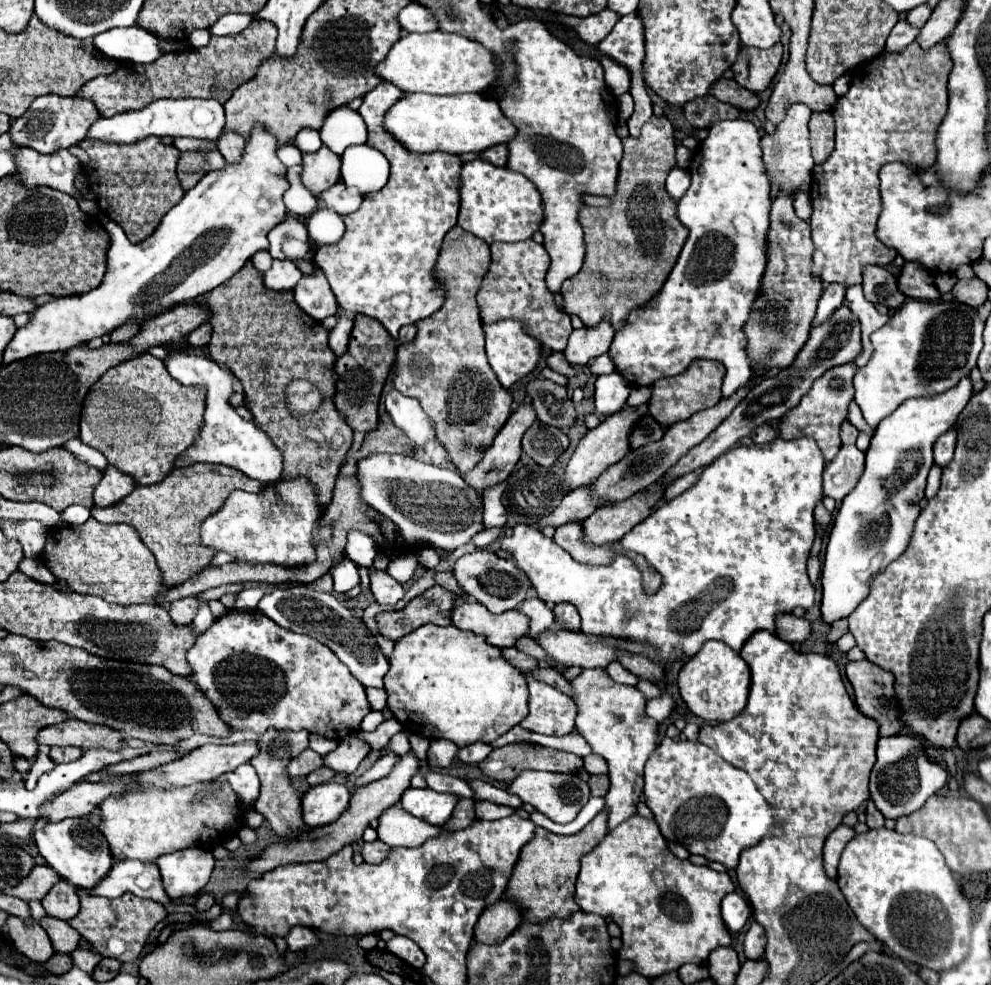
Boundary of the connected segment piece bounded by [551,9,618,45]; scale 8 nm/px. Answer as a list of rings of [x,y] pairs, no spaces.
[[[604,9],[598,15],[584,17],[584,19],[558,13],[551,13],[551,15],[555,16],[562,25],[572,27],[590,45],[600,43],[612,31],[612,27],[616,25],[616,19],[618,19],[618,15],[614,15],[614,11],[608,11],[608,9]]]

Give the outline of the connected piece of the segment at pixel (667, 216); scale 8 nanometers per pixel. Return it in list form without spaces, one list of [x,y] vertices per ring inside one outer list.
[[[652,117],[640,131],[640,137],[624,137],[624,157],[620,161],[620,173],[616,181],[616,193],[610,197],[610,205],[606,207],[588,207],[584,205],[578,213],[578,221],[584,229],[584,243],[586,243],[586,257],[582,269],[562,283],[562,297],[564,297],[564,311],[568,315],[578,315],[584,325],[598,327],[606,317],[610,317],[610,325],[614,331],[626,325],[630,311],[644,307],[652,301],[662,285],[666,283],[682,245],[688,237],[686,227],[678,223],[674,217],[676,201],[666,193],[665,181],[668,173],[676,167],[676,139],[674,129],[666,117]]]

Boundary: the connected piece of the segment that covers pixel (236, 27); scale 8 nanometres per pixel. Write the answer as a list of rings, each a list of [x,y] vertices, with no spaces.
[[[228,13],[228,15],[222,15],[212,27],[210,27],[210,33],[212,35],[234,35],[234,33],[240,33],[242,29],[246,29],[250,25],[252,17],[250,15],[236,15],[236,13]]]

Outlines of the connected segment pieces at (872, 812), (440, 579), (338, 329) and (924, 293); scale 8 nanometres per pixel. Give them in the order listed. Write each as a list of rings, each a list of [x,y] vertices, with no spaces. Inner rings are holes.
[[[871,798],[867,801],[866,805],[866,824],[870,829],[878,829],[884,827],[885,818],[877,810],[875,804]]]
[[[434,573],[434,581],[436,581],[438,585],[442,585],[444,589],[448,589],[448,591],[452,591],[452,593],[456,593],[456,595],[466,597],[466,595],[460,591],[460,587],[458,587],[458,583],[456,583],[456,579],[454,579],[452,573]]]
[[[338,317],[338,323],[336,323],[336,327],[330,331],[330,339],[328,339],[330,349],[332,349],[336,355],[346,353],[348,339],[350,339],[350,333],[352,333],[352,327],[354,327],[354,319]]]
[[[904,263],[898,275],[898,289],[912,299],[936,301],[940,297],[932,273],[922,263]]]

